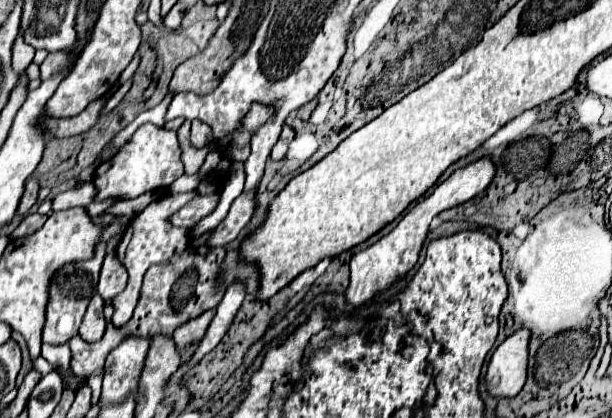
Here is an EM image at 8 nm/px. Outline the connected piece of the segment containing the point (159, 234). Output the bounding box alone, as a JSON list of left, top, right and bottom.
[112,191,198,325]

